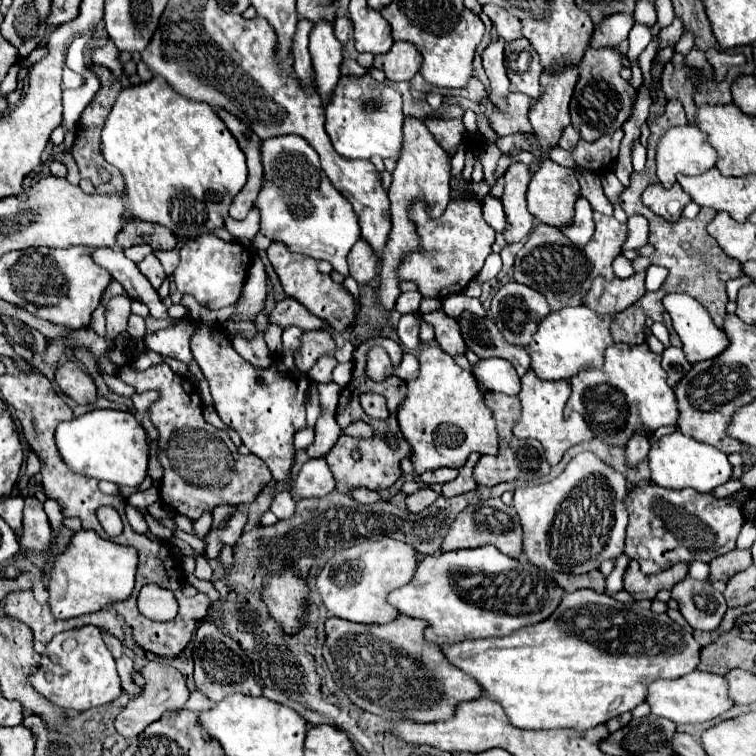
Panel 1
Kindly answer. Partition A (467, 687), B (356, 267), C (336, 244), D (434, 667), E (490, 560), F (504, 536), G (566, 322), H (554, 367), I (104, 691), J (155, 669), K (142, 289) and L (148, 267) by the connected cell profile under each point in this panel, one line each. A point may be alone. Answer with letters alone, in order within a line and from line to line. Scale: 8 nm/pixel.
A D
B
C
E
F
G H
I
J
K
L

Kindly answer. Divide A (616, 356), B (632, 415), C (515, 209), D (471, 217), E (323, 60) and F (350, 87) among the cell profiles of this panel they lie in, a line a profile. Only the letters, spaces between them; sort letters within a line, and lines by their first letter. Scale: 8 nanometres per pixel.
A B
C
D
E
F

